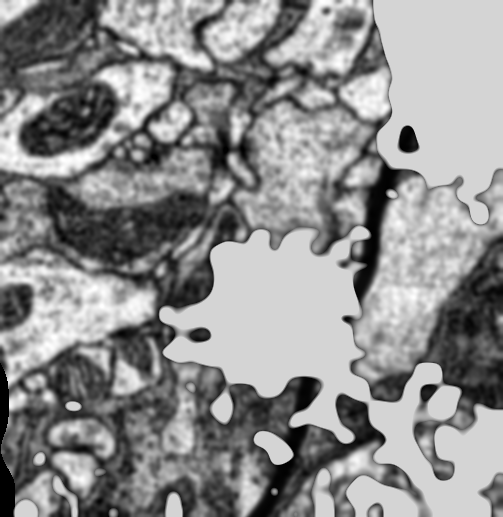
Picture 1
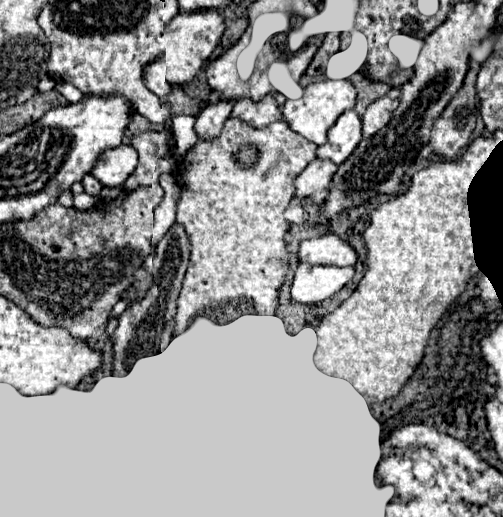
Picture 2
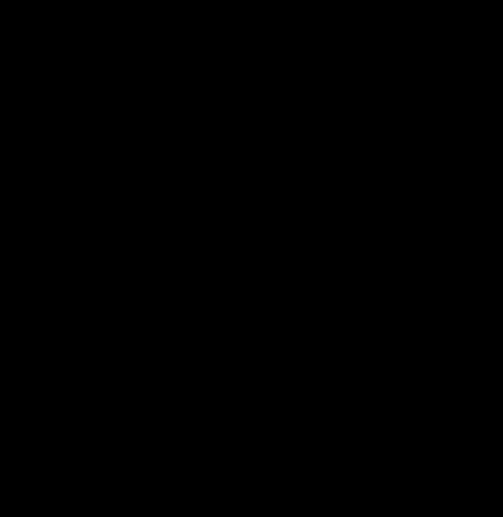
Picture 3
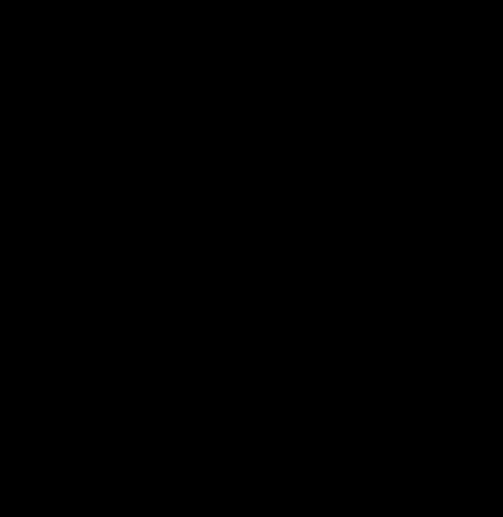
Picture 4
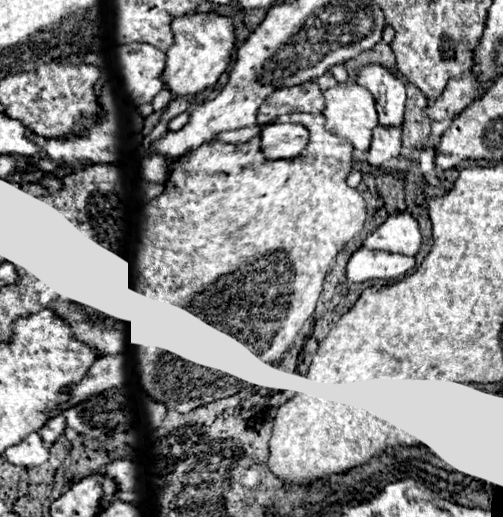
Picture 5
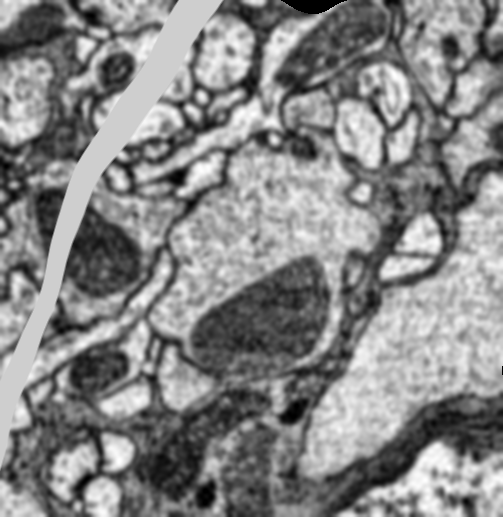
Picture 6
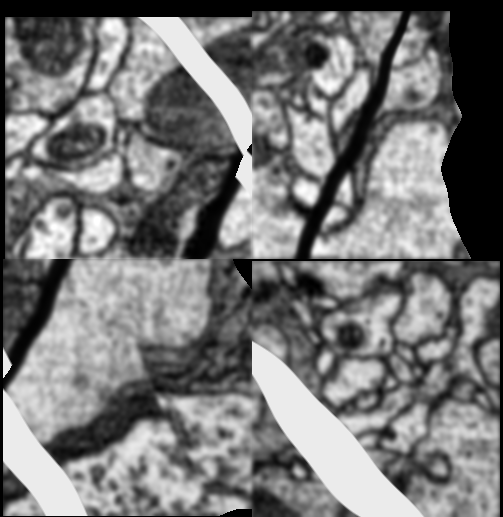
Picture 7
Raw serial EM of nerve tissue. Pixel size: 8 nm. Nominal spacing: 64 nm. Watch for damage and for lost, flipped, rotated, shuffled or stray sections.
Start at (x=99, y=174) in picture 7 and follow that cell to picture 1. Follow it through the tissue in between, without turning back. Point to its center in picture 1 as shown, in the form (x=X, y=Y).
(x=138, y=361)

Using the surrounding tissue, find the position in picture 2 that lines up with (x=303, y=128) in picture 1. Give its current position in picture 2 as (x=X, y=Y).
(x=250, y=140)

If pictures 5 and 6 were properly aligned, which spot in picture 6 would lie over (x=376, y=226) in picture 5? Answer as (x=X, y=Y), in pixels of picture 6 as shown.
(x=393, y=235)

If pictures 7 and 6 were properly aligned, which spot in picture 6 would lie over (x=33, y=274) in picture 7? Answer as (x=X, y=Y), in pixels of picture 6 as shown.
(x=311, y=287)

